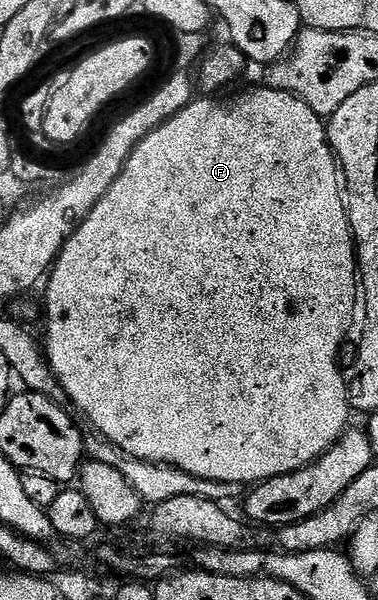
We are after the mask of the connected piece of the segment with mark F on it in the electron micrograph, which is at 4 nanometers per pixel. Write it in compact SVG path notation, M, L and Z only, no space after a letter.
M261 88L251 94L242 94L231 106L225 106L217 102L217 97L202 96L197 100L191 100L176 116L172 116L160 128L156 128L132 152L132 156L124 164L120 176L108 188L108 192L92 208L92 212L78 226L78 231L64 244L64 248L58 254L53 267L45 279L46 286L46 310L44 306L44 318L46 314L46 342L44 338L44 353L50 364L50 371L54 373L61 393L70 397L69 405L79 410L92 425L97 433L118 450L130 454L133 458L139 458L145 462L158 462L162 466L174 466L178 470L188 472L197 478L212 480L213 482L241 482L243 484L257 484L267 482L270 478L284 476L312 464L328 448L338 443L339 438L346 433L351 425L350 414L350 387L347 375L342 375L338 367L338 353L346 342L346 333L354 322L354 309L360 306L360 271L358 269L358 255L354 244L354 234L350 230L350 211L347 199L344 197L344 182L340 177L340 163L334 156L334 150L330 147L330 138L326 134L327 123L304 100L300 100L296 94L289 94L283 90L271 90Z

